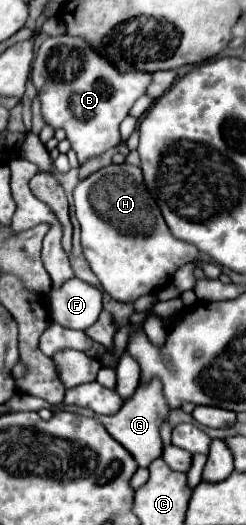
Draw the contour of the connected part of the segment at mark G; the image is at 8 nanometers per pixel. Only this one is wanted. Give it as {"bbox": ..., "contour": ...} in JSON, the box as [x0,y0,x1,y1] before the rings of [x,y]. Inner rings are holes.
{"bbox":[60,378,170,468],"contour":[[[152,378],[150,382],[146,384],[140,384],[136,388],[136,392],[124,402],[124,406],[112,414],[112,416],[98,416],[98,414],[92,414],[88,408],[78,408],[78,406],[66,406],[66,404],[60,404],[60,410],[66,410],[66,412],[80,412],[82,416],[94,416],[98,418],[104,428],[110,432],[110,436],[120,442],[128,452],[130,456],[134,458],[134,462],[140,466],[140,468],[148,468],[148,464],[152,460],[156,460],[158,456],[162,456],[162,438],[160,438],[160,424],[166,422],[168,414],[170,414],[170,406],[166,402],[166,396],[162,392],[162,382],[158,378]]]}

